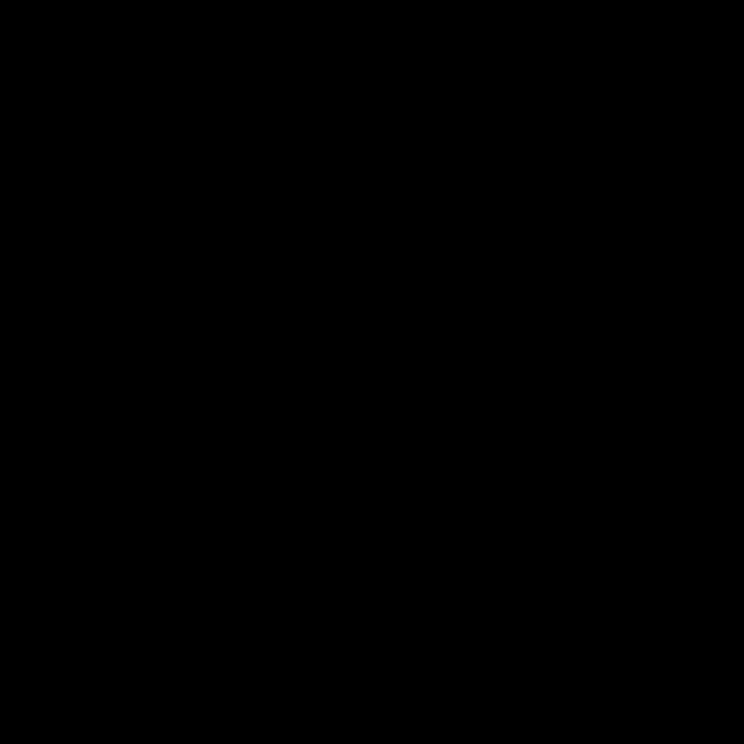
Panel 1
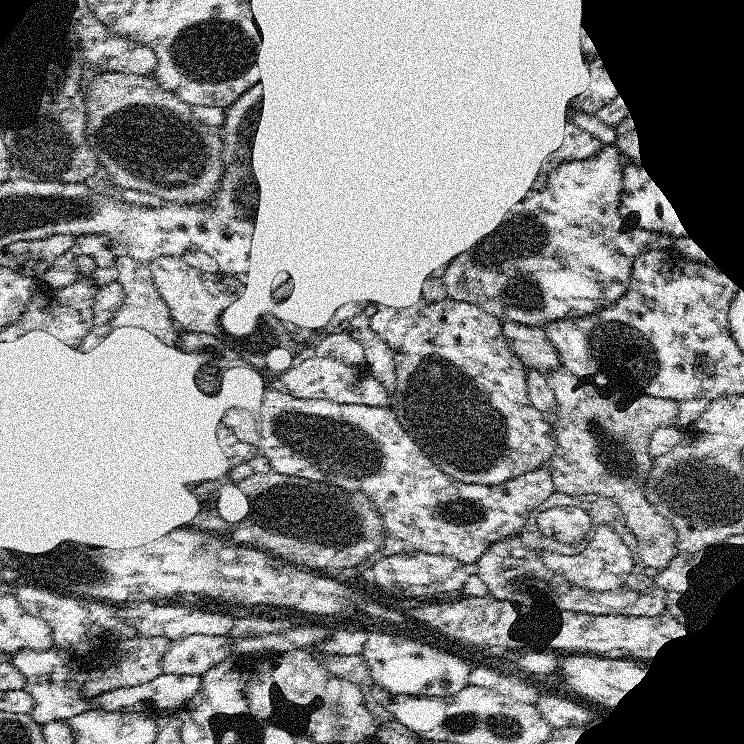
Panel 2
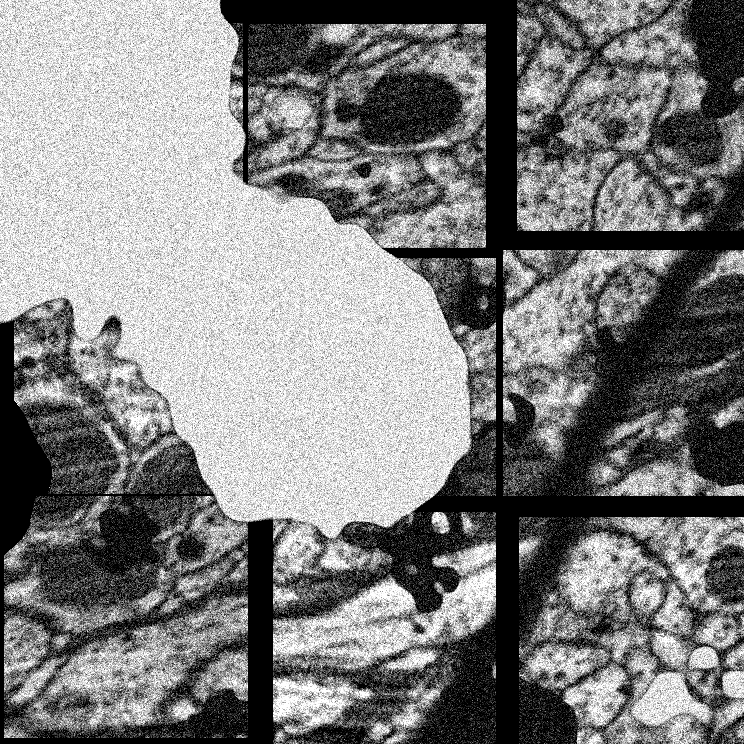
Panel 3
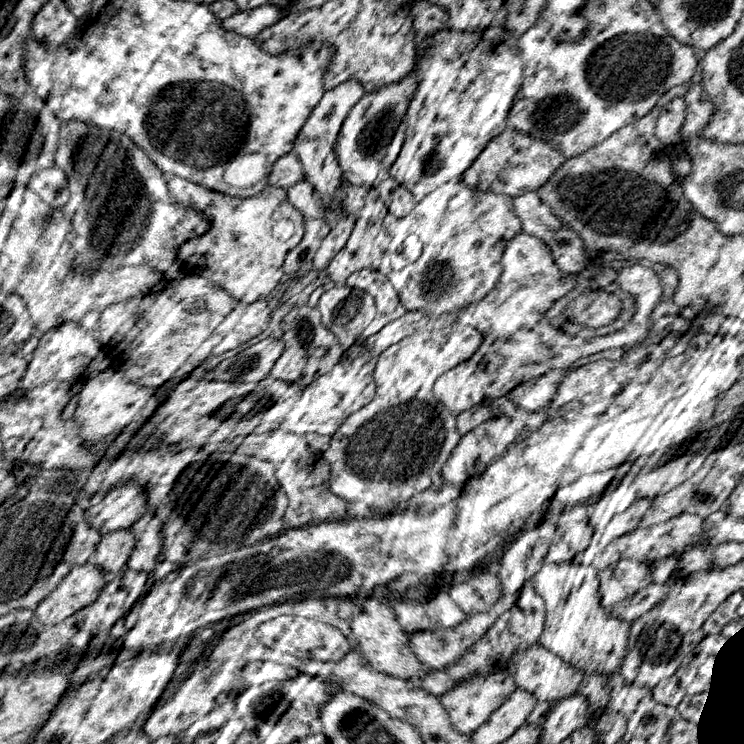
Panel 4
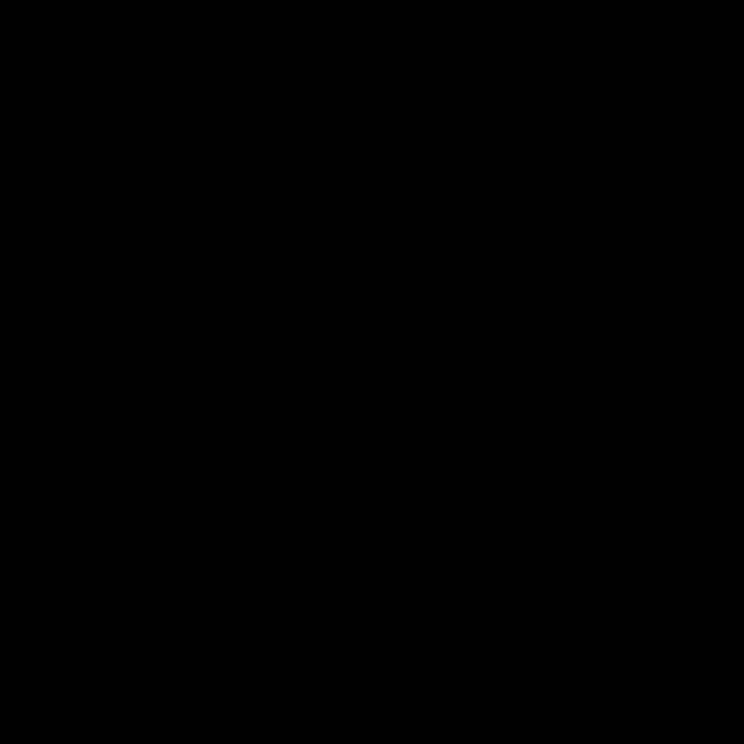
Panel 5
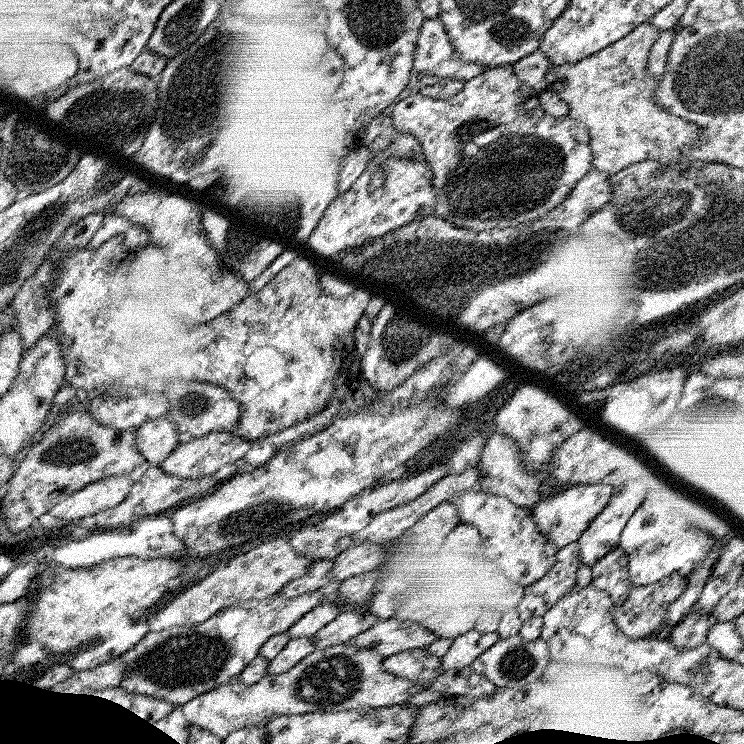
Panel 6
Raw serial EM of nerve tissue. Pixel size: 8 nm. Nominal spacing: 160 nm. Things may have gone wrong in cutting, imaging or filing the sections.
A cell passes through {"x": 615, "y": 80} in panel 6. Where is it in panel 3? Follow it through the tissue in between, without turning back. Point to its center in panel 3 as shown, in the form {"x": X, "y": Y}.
{"x": 702, "y": 132}

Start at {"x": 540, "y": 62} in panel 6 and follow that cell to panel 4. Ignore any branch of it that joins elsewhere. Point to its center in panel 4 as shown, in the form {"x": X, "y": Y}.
{"x": 519, "y": 164}

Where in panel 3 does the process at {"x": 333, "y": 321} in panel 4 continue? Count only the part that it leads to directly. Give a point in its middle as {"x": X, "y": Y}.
{"x": 461, "y": 275}

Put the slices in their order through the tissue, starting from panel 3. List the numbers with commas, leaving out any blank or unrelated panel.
3, 4, 2, 6

